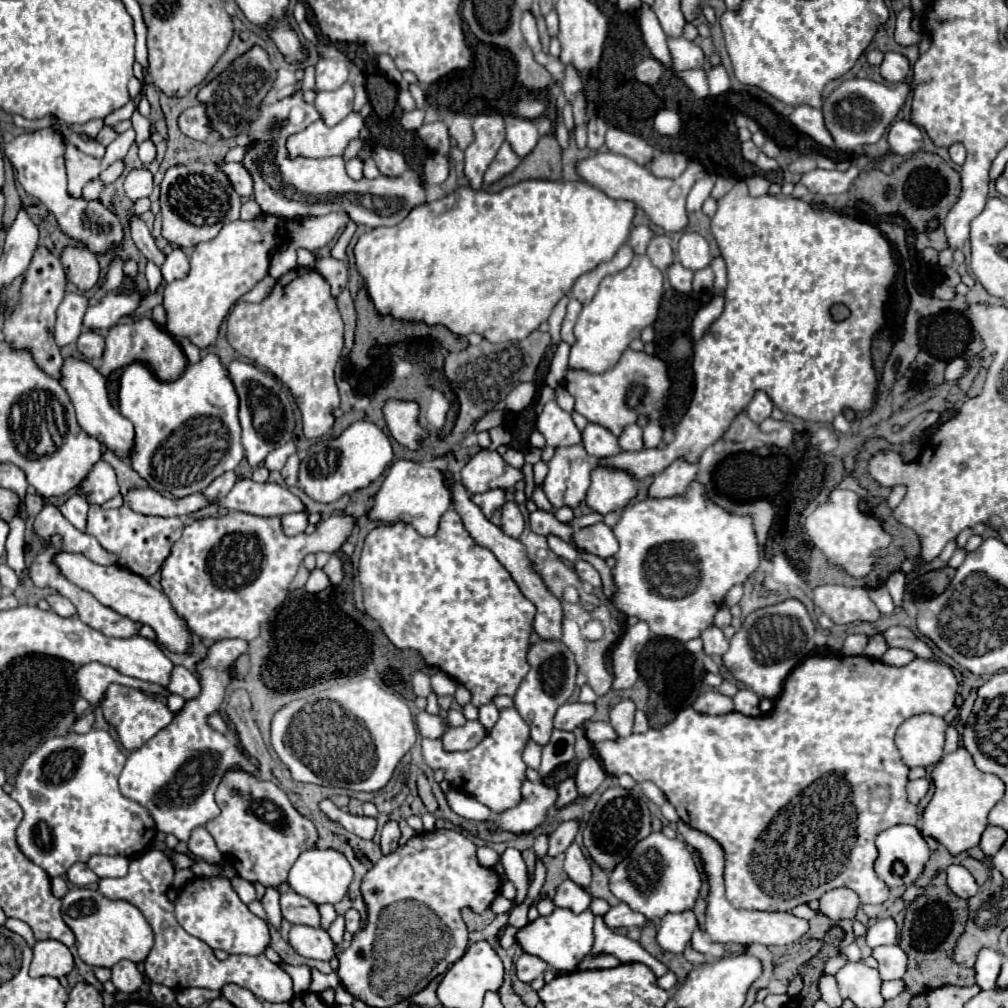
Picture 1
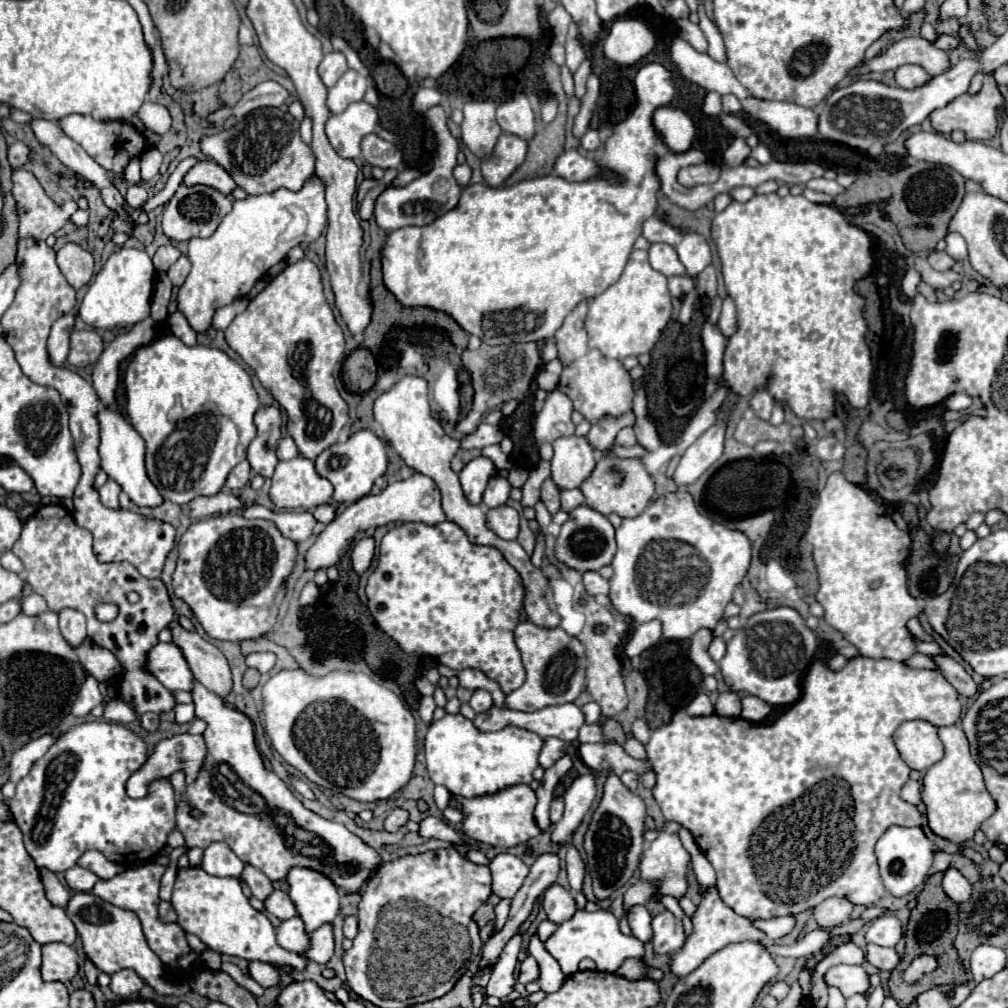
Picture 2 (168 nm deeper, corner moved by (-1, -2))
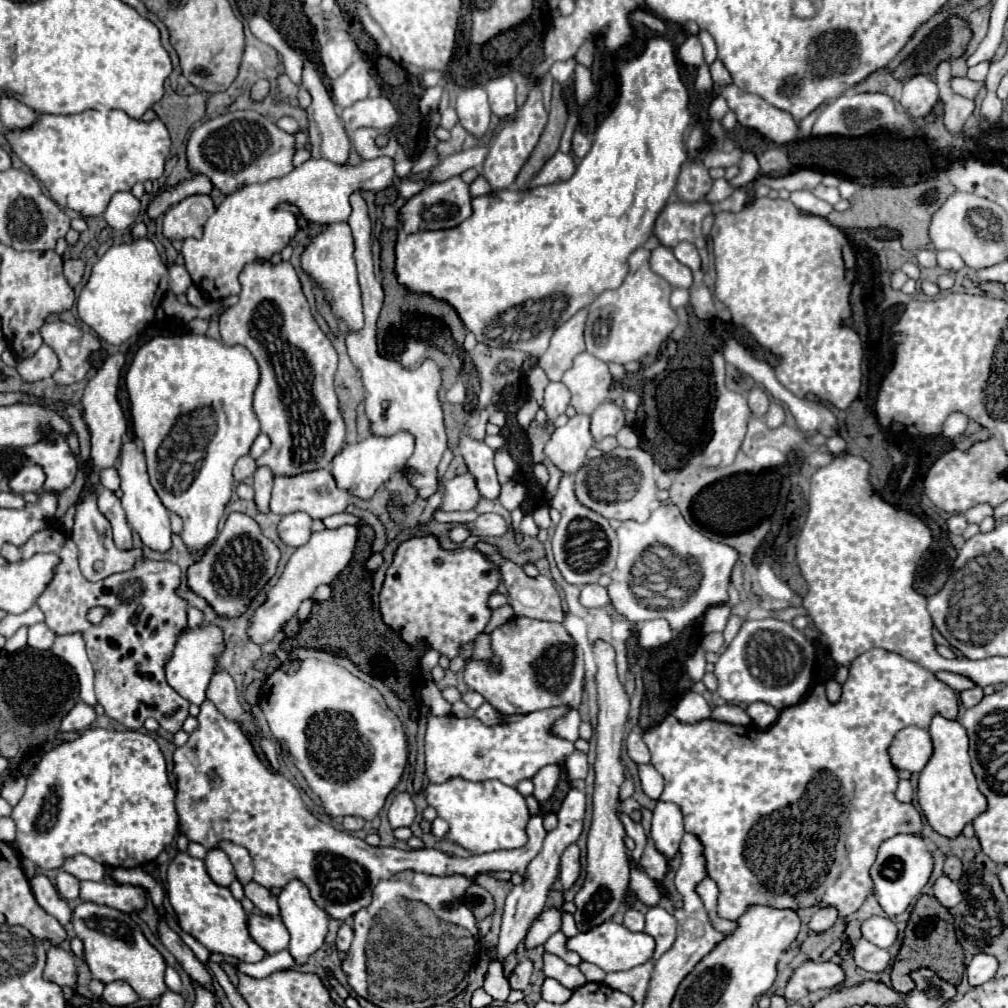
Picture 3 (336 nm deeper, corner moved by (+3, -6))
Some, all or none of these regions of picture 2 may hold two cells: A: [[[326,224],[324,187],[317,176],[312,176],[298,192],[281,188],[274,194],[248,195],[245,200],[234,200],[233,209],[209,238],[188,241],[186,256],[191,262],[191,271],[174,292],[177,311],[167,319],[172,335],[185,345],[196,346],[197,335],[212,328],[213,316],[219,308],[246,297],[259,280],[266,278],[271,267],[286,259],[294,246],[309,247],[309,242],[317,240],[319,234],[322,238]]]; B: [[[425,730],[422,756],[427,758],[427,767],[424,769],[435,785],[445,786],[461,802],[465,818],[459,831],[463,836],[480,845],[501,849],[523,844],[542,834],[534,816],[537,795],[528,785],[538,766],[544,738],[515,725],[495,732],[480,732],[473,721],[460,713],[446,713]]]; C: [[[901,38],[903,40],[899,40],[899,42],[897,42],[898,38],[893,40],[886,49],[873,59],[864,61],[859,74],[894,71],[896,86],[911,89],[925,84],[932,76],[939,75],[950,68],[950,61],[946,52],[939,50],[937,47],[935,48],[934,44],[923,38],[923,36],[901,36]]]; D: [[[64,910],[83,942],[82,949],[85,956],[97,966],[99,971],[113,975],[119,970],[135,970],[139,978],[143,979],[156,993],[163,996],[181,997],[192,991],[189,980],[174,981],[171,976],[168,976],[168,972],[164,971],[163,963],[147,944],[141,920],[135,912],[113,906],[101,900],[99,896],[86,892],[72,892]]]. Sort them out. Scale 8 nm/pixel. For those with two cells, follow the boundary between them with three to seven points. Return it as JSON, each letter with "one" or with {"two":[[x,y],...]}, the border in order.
{"A":{"two":[[177,309],[187,322],[197,334]]},"B":{"two":[[527,785],[525,783],[517,783],[495,793],[474,797],[453,795]]},"C":{"two":[[894,71],[902,63],[916,63],[931,76]]},"D":"one"}

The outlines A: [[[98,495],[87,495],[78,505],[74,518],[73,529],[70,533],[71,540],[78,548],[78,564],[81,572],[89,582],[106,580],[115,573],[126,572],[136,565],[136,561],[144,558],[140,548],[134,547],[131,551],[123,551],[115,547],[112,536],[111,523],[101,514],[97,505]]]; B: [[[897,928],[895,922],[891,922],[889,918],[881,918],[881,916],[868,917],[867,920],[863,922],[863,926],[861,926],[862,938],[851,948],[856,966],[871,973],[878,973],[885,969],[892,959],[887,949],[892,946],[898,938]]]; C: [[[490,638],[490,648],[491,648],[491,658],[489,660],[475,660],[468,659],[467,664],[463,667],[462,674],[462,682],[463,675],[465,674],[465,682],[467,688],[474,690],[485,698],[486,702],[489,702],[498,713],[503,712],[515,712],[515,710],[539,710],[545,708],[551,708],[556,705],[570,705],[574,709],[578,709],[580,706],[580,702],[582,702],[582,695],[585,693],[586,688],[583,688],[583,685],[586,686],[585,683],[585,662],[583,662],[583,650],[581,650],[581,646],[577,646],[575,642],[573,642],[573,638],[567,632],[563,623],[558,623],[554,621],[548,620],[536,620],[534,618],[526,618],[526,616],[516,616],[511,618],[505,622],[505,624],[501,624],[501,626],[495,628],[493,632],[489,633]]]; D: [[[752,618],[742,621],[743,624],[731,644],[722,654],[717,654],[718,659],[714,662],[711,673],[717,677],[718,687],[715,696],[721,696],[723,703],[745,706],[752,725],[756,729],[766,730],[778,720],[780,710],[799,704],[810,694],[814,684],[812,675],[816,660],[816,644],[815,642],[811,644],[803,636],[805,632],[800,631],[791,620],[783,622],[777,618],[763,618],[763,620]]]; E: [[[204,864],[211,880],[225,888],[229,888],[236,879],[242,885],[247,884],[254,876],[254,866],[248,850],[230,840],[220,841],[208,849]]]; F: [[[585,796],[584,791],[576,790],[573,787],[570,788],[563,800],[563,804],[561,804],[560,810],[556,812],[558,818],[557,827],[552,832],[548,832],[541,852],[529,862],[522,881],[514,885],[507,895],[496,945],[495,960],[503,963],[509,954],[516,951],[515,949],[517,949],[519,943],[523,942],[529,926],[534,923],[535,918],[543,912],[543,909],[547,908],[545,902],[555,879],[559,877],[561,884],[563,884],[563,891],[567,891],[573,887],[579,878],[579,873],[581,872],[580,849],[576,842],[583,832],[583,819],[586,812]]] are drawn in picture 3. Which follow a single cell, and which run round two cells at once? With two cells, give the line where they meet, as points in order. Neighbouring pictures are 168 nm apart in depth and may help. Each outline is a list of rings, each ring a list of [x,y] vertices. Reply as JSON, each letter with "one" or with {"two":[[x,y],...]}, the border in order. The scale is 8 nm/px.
{"A":"one","B":{"two":[[862,937],[874,943],[886,949]]},"C":"one","D":{"two":[[745,706],[763,701],[770,703],[779,711]]},"E":{"two":[[213,848],[217,847],[227,856],[234,869],[236,878]]},"F":{"two":[[575,843],[571,843],[560,855],[558,876]]}}

